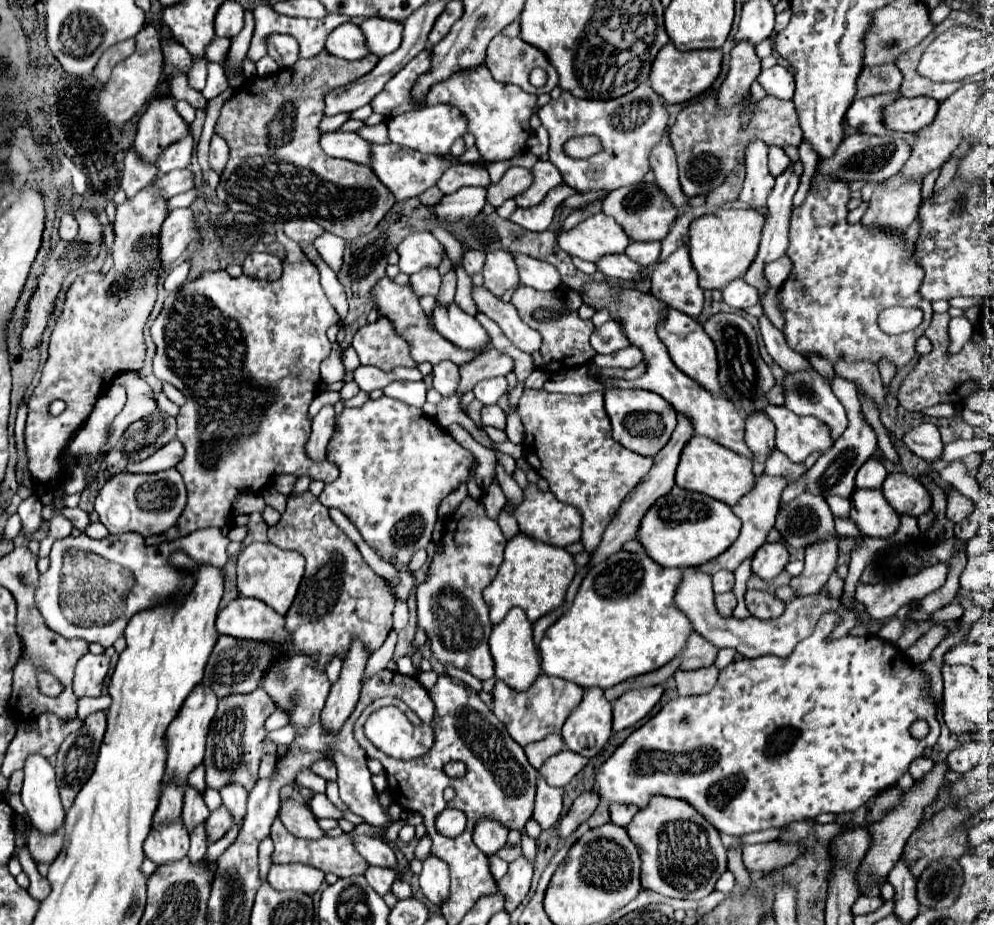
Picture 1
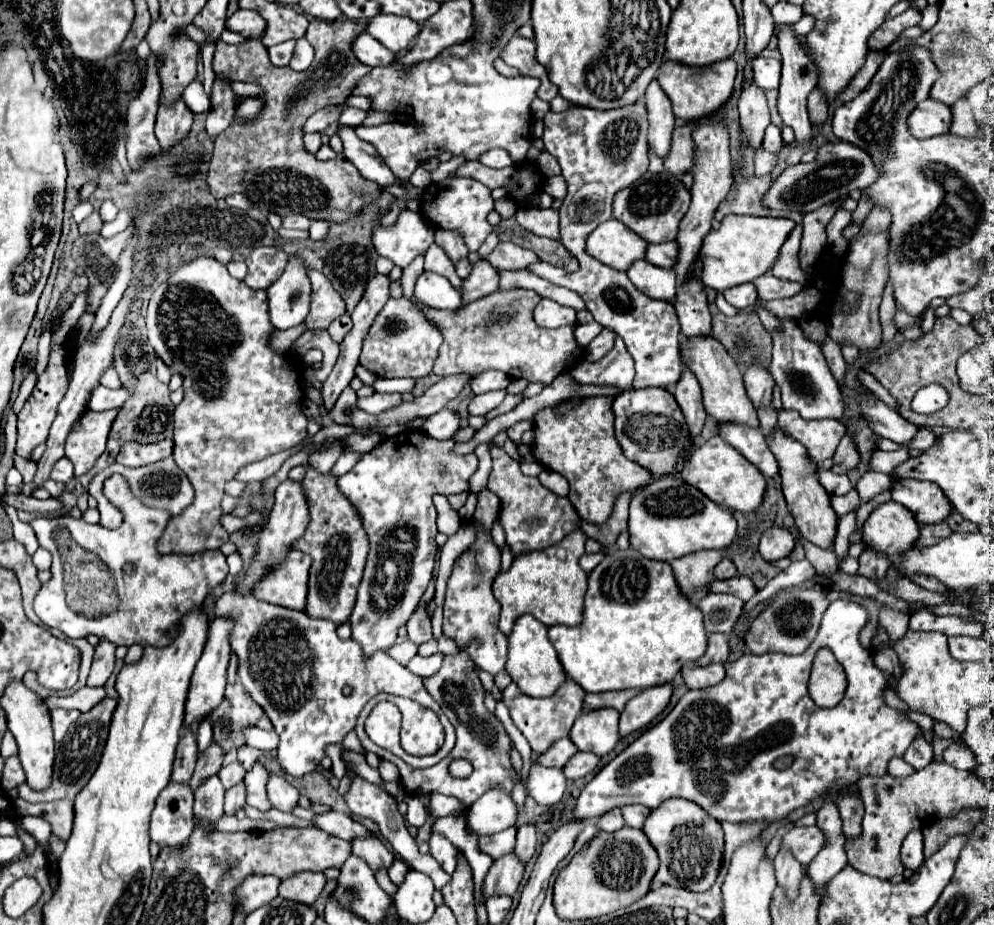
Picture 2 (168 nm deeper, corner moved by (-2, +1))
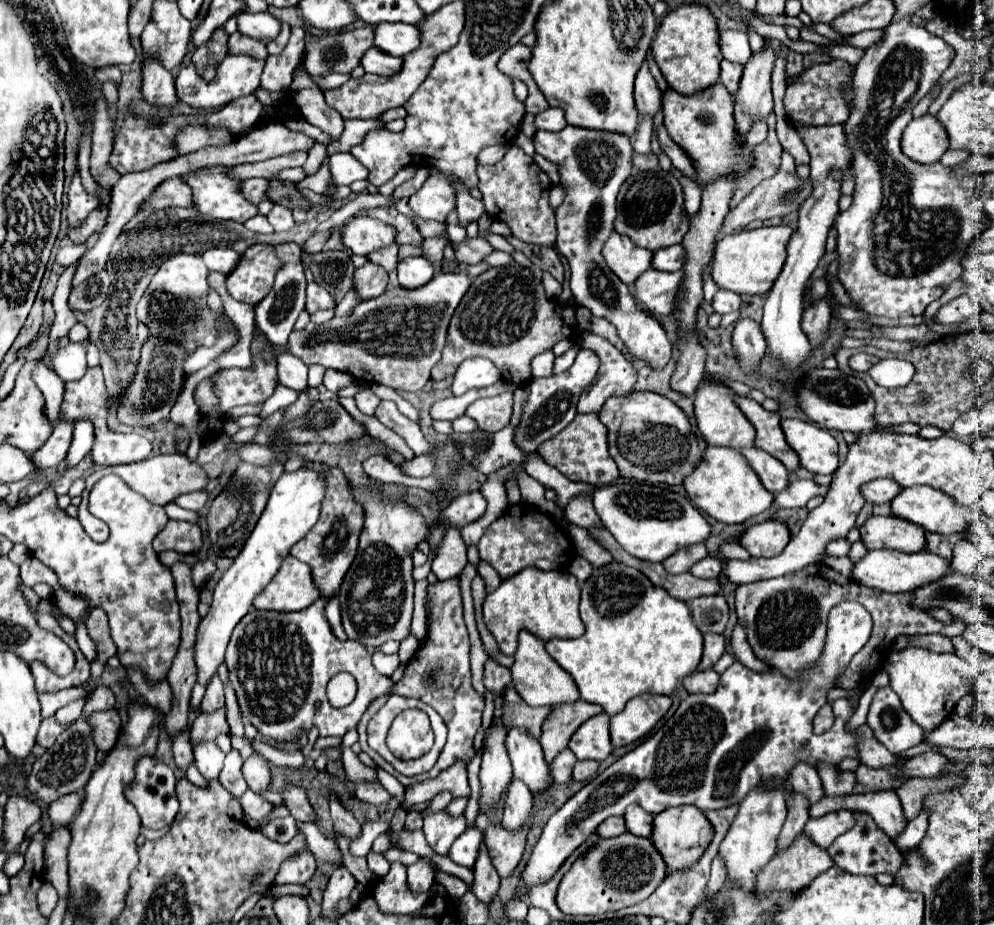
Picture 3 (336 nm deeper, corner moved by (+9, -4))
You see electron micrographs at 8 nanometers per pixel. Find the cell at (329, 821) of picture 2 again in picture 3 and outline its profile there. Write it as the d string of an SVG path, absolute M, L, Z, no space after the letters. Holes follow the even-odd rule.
M286 784L284 790L282 790L282 798L284 798L284 806L290 810L290 814L296 818L296 820L312 820L316 822L316 814L306 798L306 790L296 786L296 784Z

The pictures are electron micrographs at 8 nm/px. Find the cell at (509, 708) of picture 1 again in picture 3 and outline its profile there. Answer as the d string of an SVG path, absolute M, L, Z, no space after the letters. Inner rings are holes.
M510 686L508 694L504 696L504 722L508 726L508 730L512 726L524 726L528 728L532 734L536 734L536 738L540 738L540 730L542 730L542 722L548 716L550 708L532 708L528 706L520 694Z

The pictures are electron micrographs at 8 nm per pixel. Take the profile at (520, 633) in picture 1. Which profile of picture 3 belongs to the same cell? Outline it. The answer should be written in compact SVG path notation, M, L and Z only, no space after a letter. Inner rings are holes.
M520 632L520 644L518 652L514 654L514 666L512 666L512 678L514 678L514 688L518 694L528 702L528 706L556 706L556 704L574 704L580 700L580 692L572 676L560 668L544 648L544 642L530 632Z

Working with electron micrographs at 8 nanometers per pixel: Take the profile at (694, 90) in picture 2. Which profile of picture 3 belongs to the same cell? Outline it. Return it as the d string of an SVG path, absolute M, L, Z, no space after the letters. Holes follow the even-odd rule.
M714 84L708 90L694 94L692 98L684 98L682 94L672 94L672 90L668 90L662 96L662 104L664 126L670 138L690 156L700 186L708 186L722 176L734 176L740 180L744 172L754 166L754 156L736 132L732 94L724 86Z

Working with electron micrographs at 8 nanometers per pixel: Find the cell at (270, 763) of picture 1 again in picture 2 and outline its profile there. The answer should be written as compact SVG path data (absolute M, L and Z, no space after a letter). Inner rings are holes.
M245 745L237 750L237 760L246 770L250 770L256 761L261 761L263 757L271 758L276 756L277 751L262 751Z

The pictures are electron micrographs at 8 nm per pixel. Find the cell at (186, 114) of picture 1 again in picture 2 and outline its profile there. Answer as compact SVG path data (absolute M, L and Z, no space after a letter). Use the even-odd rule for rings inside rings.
M193 81L185 91L183 91L183 97L185 105L191 109L191 113L205 113L209 111L211 103L209 103L209 97L205 95L203 91L203 85L199 81Z

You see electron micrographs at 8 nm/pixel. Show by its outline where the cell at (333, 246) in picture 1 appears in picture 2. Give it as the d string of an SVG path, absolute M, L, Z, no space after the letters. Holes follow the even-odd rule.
M311 221L311 229L309 229L309 235L313 241L325 241L327 237L327 229L329 229L329 223L323 223L323 221Z

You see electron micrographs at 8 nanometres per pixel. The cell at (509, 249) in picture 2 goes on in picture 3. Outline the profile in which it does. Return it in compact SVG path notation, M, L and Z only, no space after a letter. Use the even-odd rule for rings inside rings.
M466 236L460 244L452 244L452 250L458 262L468 262L468 264L482 262L484 256L492 252L488 240L482 236L474 236L474 238Z

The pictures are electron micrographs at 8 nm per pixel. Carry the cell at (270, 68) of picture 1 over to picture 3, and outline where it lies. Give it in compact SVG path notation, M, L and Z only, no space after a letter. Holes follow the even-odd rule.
M292 26L292 36L288 46L280 56L268 56L266 68L262 74L260 88L268 92L282 92L292 82L292 72L304 58L304 36L306 30L302 26Z

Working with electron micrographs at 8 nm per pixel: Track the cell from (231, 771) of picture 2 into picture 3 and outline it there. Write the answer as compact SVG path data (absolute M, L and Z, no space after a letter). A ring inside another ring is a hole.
M212 740L194 742L192 744L192 752L194 752L194 762L196 762L200 774L206 780L218 778L220 766L224 764L224 752Z

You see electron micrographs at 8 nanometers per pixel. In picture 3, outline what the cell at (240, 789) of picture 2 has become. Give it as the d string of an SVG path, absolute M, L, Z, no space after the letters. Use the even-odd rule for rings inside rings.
M234 748L226 754L224 768L220 772L220 782L224 784L224 788L230 790L230 794L234 794L234 798L244 794L244 790L248 788L248 784L244 782L244 776L242 776L242 758L240 758L238 750L234 750Z

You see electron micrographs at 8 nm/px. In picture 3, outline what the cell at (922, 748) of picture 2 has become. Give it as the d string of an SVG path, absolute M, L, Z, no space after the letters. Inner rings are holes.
M892 688L876 692L868 712L868 726L892 754L900 754L924 738L924 730L908 716Z

